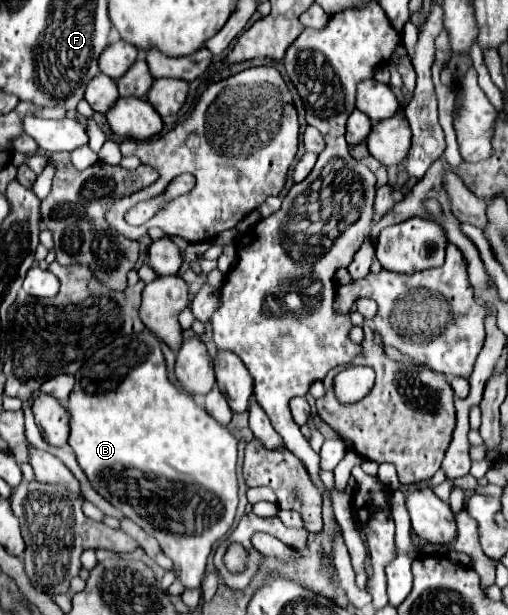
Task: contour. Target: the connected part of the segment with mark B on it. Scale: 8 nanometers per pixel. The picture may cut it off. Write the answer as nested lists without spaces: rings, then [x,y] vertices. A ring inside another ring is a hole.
[[[143,330],[141,334],[135,334],[135,336],[121,336],[111,346],[107,346],[105,350],[93,354],[93,358],[89,362],[85,362],[85,368],[75,374],[75,388],[71,390],[71,396],[67,402],[67,412],[69,412],[69,428],[71,428],[69,446],[73,448],[77,462],[83,468],[83,472],[87,474],[91,486],[107,502],[111,502],[117,510],[121,510],[129,520],[133,520],[147,534],[157,538],[161,550],[173,560],[175,574],[185,588],[201,588],[201,580],[205,576],[205,564],[207,564],[207,558],[211,554],[211,548],[217,540],[221,540],[231,530],[233,520],[235,520],[235,510],[237,510],[237,472],[235,472],[235,468],[237,468],[235,466],[237,464],[237,440],[235,440],[235,436],[225,426],[221,426],[217,420],[213,420],[203,408],[199,408],[189,394],[181,392],[175,384],[169,382],[161,344],[149,330]]]

